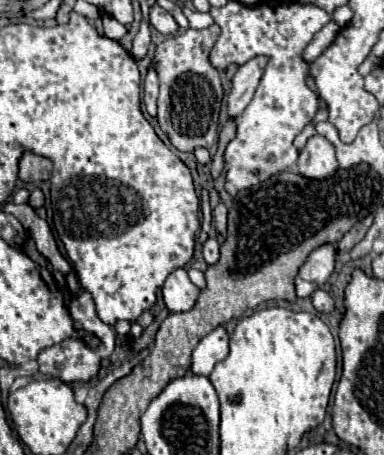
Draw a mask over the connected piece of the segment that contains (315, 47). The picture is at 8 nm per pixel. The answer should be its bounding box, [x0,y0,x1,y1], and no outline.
[304,20,340,62]

